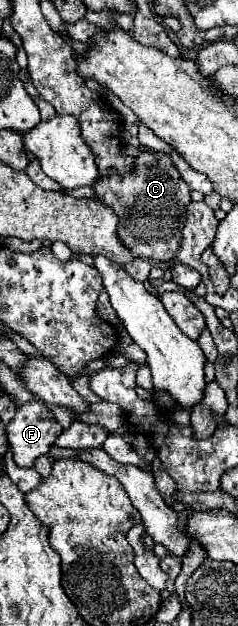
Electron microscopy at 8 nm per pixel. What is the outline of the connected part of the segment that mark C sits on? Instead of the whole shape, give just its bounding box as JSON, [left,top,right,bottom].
[93,152,191,262]

